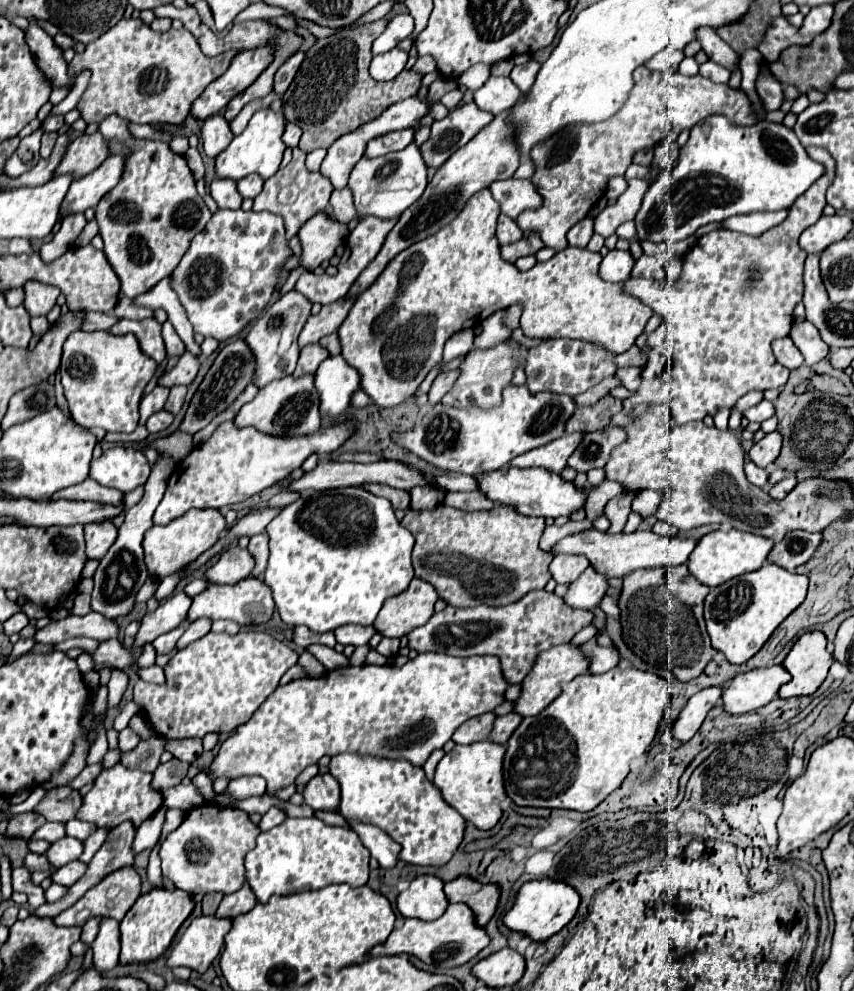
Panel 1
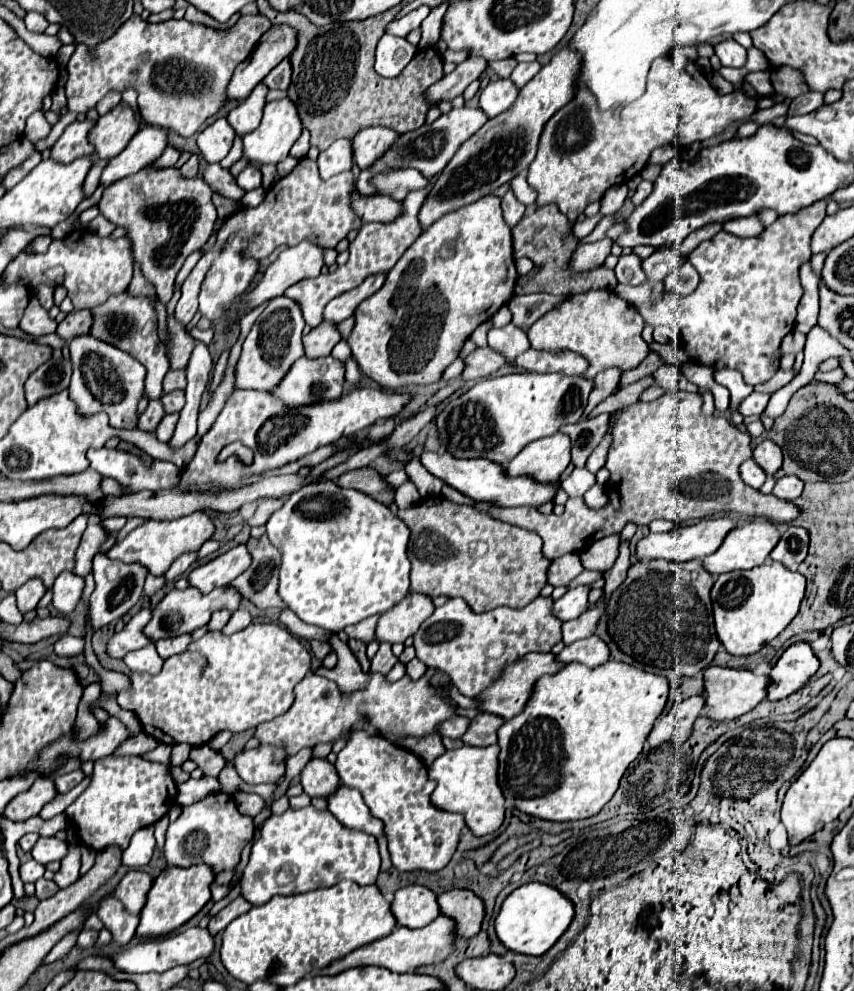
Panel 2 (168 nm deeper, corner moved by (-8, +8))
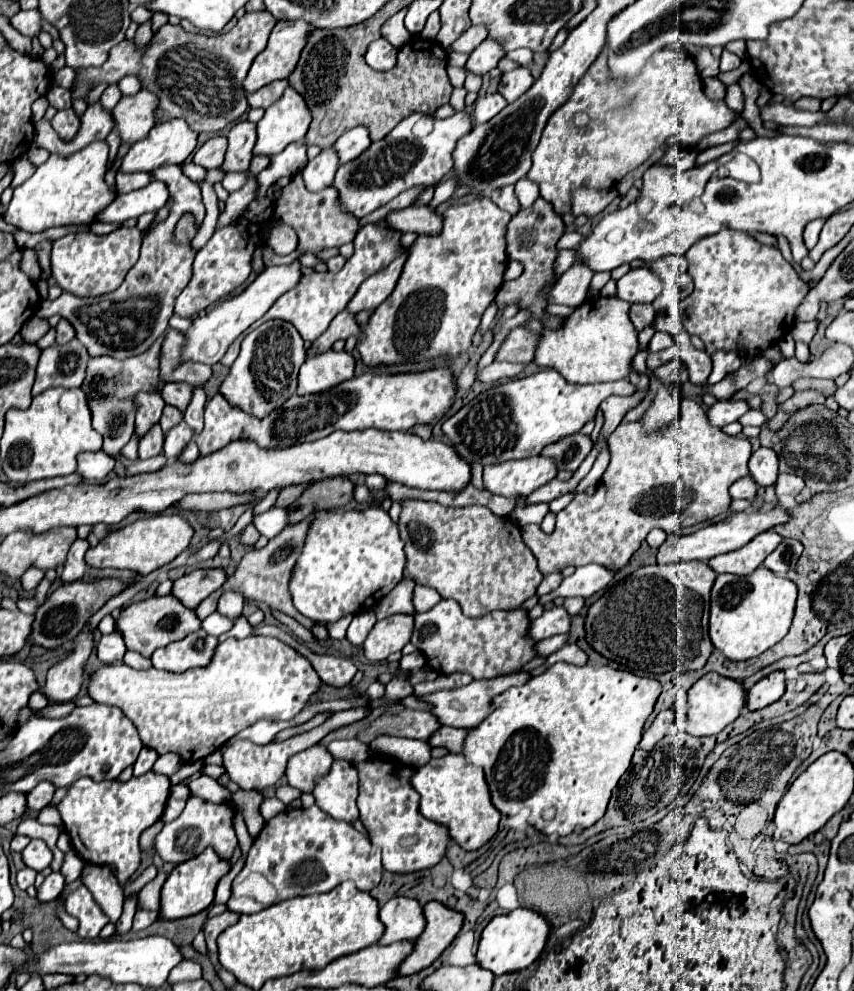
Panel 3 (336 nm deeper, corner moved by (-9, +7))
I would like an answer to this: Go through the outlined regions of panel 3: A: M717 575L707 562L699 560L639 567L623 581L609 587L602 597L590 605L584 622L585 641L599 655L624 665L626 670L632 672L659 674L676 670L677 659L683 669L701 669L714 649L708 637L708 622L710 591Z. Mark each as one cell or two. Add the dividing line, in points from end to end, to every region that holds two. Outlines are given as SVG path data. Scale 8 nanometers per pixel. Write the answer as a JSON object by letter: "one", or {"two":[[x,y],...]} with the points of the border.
{"A":"one"}

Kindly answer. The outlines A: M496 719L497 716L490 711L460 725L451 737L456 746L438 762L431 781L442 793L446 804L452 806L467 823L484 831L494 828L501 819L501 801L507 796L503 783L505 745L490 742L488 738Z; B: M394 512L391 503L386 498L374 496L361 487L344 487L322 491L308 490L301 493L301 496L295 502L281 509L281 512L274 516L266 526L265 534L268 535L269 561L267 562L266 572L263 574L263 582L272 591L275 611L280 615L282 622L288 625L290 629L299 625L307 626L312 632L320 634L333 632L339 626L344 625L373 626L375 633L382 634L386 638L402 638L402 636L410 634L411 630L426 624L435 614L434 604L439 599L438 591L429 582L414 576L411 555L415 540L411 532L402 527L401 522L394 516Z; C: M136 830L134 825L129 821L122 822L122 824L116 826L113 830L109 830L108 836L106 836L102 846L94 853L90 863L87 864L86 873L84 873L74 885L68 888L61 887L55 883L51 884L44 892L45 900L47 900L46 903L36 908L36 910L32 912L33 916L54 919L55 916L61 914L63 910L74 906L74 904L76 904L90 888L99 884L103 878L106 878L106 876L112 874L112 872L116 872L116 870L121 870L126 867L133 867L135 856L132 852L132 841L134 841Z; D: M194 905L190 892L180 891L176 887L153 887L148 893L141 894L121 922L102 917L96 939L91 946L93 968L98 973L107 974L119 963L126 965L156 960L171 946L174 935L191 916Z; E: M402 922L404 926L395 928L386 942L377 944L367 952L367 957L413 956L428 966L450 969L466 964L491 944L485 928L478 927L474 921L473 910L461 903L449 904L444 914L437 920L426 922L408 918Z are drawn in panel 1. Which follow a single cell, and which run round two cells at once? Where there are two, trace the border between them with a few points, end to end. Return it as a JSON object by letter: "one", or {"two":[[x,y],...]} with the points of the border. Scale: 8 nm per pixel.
{"A":{"two":[[488,738],[466,745],[456,745]]},"B":{"two":[[415,577],[403,591],[389,597],[381,605],[376,619],[372,623],[373,625]]},"C":{"two":[[68,888],[57,900],[46,901]]},"D":{"two":[[119,922],[120,942],[119,962]]},"E":"one"}

